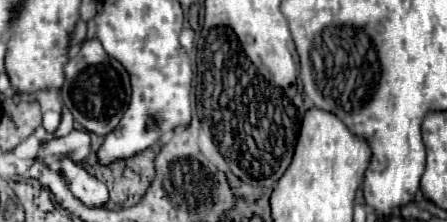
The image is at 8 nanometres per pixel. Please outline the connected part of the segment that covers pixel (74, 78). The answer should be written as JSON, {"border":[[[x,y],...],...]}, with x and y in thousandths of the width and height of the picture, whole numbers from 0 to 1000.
{"border":[[[195,176],[177,248],[145,293],[145,338],[150,347],[136,392],[136,446],[145,482],[163,509],[168,545],[177,545],[195,590],[213,608],[230,617],[248,599],[275,527],[293,437],[289,338],[275,311],[275,293],[244,257],[217,176]]]}

